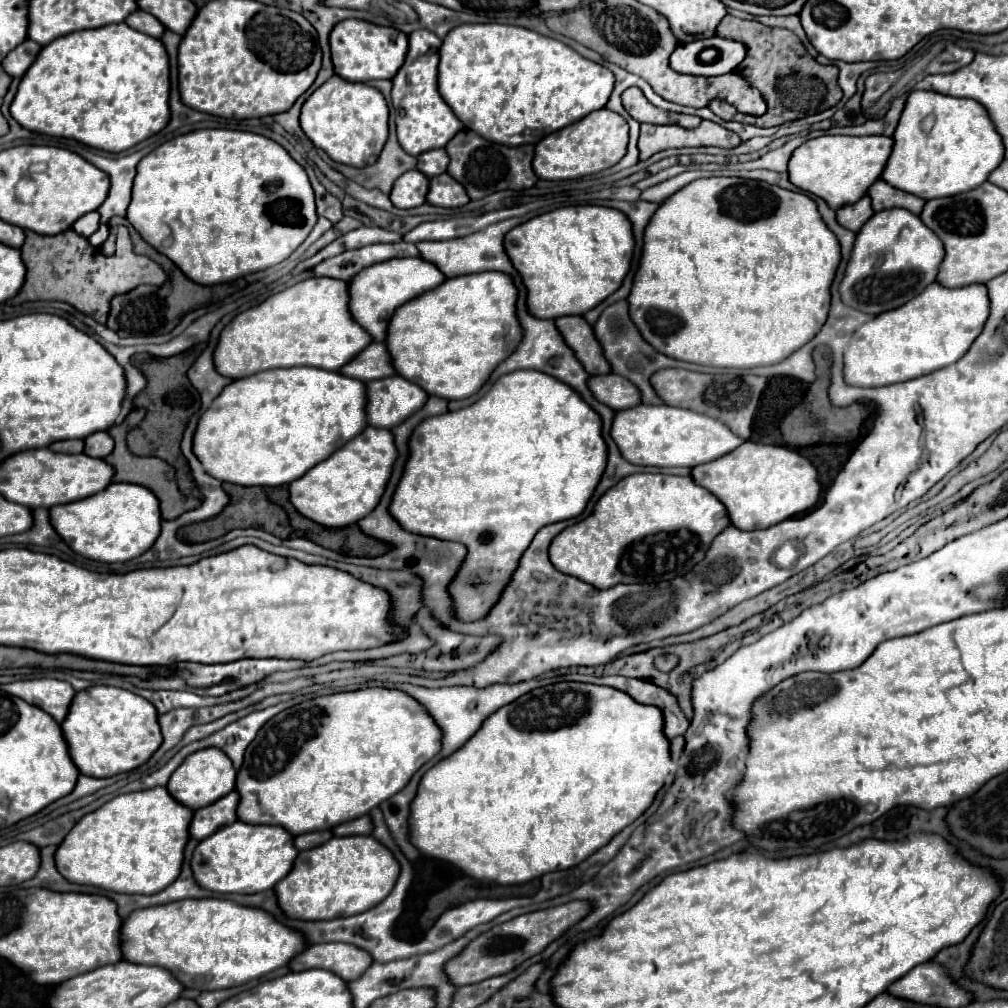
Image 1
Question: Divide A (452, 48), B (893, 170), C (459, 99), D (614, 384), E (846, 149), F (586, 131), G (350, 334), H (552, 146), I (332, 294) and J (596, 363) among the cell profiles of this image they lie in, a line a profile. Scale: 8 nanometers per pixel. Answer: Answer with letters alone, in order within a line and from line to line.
A C
B
D
E
F H
G I
J

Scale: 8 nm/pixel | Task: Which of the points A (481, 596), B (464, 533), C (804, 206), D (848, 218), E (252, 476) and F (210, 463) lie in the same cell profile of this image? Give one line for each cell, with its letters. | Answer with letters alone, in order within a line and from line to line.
A B
C
D
E F

